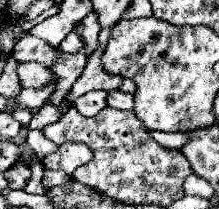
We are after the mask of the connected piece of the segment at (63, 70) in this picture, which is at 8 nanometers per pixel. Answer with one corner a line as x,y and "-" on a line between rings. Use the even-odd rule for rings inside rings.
80,49
80,53
76,55
62,53
62,51
58,51
58,55
60,55
60,61
52,67
58,73
58,83
55,92
49,98
49,101
57,106
62,104
66,94
72,89
72,85
76,83
76,79
82,75
86,67
84,49

